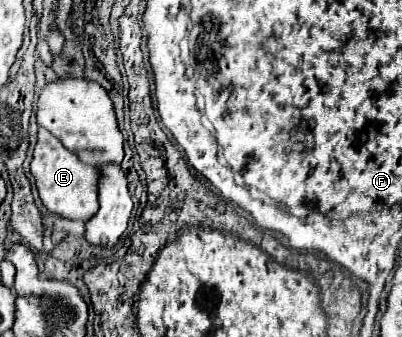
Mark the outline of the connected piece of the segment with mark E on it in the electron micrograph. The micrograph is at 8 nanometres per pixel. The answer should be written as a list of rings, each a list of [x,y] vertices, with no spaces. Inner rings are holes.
[[[39,128],[39,140],[33,152],[33,160],[31,160],[31,174],[35,176],[39,198],[49,212],[69,218],[69,220],[87,222],[99,210],[99,202],[97,202],[97,184],[101,180],[99,168],[81,164],[79,158],[73,152],[69,152],[45,128]]]

